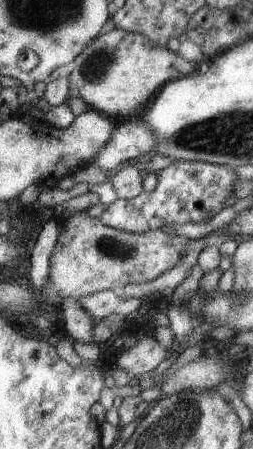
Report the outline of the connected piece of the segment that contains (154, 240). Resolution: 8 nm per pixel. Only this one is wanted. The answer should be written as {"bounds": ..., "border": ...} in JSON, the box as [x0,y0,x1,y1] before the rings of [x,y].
{"bounds":[35,211,192,312],"border":[[[86,211],[73,213],[73,215],[68,215],[66,218],[58,217],[55,219],[59,223],[59,225],[63,227],[63,229],[61,229],[61,233],[59,233],[59,237],[57,237],[57,243],[55,243],[55,248],[53,249],[53,251],[51,251],[52,255],[49,261],[49,266],[50,266],[49,285],[45,285],[45,289],[35,289],[37,293],[43,293],[43,299],[45,299],[45,303],[43,303],[43,305],[45,305],[45,307],[49,305],[47,309],[49,309],[49,311],[51,312],[55,311],[53,307],[57,307],[57,309],[60,309],[61,312],[61,307],[62,307],[61,301],[63,301],[63,299],[65,300],[65,297],[72,297],[73,299],[79,300],[81,299],[81,297],[91,296],[91,293],[98,293],[99,291],[104,291],[105,289],[111,289],[113,292],[116,292],[116,291],[121,291],[121,289],[123,289],[124,286],[130,283],[135,283],[135,284],[148,283],[156,279],[166,271],[173,269],[180,261],[182,253],[185,250],[187,250],[188,243],[192,242],[191,239],[188,239],[185,236],[175,235],[174,233],[167,233],[164,232],[162,229],[150,230],[141,234],[139,233],[133,234],[133,233],[119,231],[117,229],[111,229],[111,227],[107,227],[107,225],[103,225],[103,223],[99,221],[99,218],[89,217]]]}

